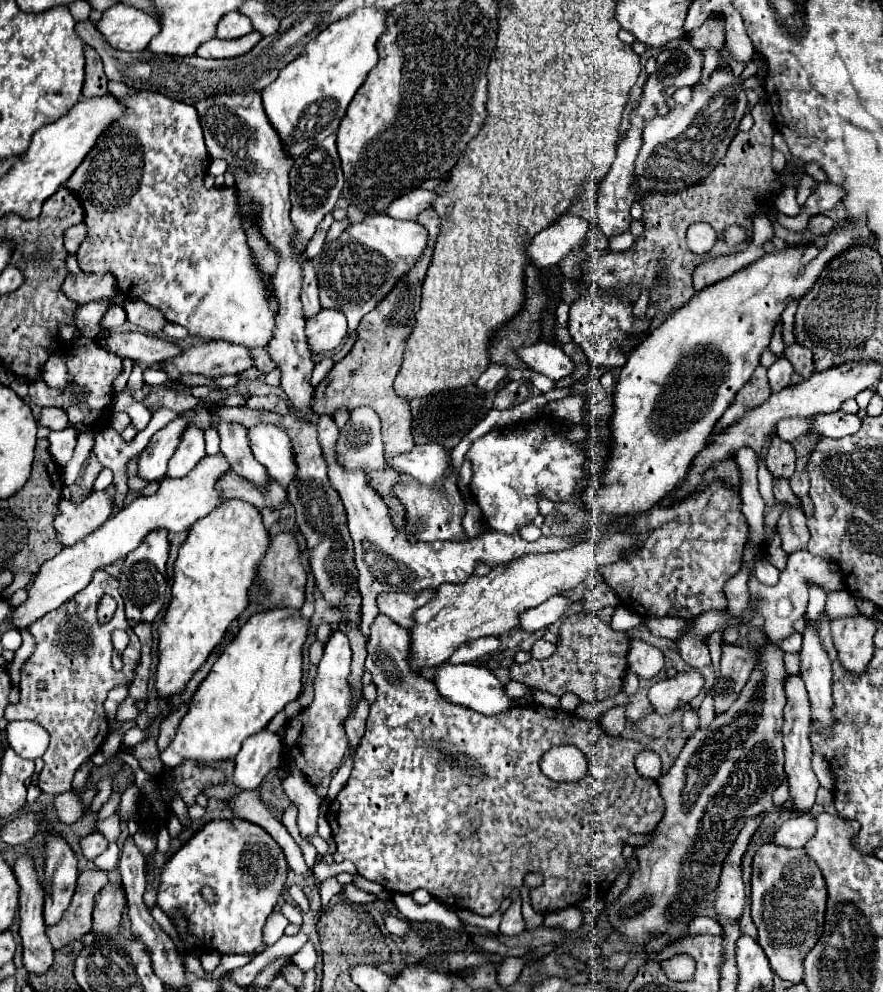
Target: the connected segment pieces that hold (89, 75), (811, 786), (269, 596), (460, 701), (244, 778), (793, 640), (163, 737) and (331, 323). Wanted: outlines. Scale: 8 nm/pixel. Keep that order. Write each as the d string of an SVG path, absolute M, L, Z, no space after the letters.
M84 45L84 53L86 53L86 81L84 81L82 95L84 97L106 95L108 93L108 79L102 69L100 55L90 45Z
M790 675L786 679L786 707L784 707L784 727L782 727L782 737L784 737L784 751L786 751L786 765L784 771L788 775L788 787L790 787L790 803L792 803L792 813L810 813L814 801L816 801L816 789L820 787L812 767L812 749L810 749L810 699L806 695L806 685L802 683L800 675Z
M280 533L270 541L270 547L266 551L266 557L262 559L260 567L258 567L258 577L254 581L254 585L250 587L250 603L246 607L246 611L230 625L228 629L228 637L226 639L234 639L234 635L238 633L238 629L254 615L254 613L262 613L272 609L272 605L282 605L282 607L292 607L292 609L300 609L304 603L304 583L306 583L306 571L300 565L300 551L298 551L298 543L290 533Z
M468 663L440 665L440 671L438 671L434 683L446 701L452 701L456 705L464 705L464 707L474 709L482 715L500 715L502 711L508 711L510 707L516 705L516 699L506 695L506 689L498 681L498 677L488 667L482 667L482 665L468 665Z
M266 729L252 735L246 743L242 743L242 751L234 757L234 761L234 785L240 789L258 787L264 775L282 763L280 737Z
M792 633L788 639L784 639L782 643L778 643L784 651L792 651L792 653L798 653L800 651L800 643L802 643L802 637L798 633Z
M182 705L180 709L176 709L174 715L170 715L168 719L162 721L162 725L160 725L160 735L158 735L158 749L160 749L160 751L164 751L164 749L170 745L170 741L174 739L176 727L178 727L180 719L184 717L184 713L186 713L186 705Z
M322 309L306 323L306 339L314 353L326 353L340 347L346 337L346 317L338 309Z

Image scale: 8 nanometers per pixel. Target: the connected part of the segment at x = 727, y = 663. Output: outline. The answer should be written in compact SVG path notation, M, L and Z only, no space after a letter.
M722 643L722 657L720 657L720 671L718 671L720 677L712 685L716 715L728 711L728 707L738 699L754 667L754 659L756 653L752 649Z

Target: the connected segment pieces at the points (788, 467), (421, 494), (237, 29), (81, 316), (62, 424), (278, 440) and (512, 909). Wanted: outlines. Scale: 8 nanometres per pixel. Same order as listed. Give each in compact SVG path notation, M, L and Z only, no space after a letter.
M778 443L778 457L766 457L766 467L774 477L790 477L796 469L794 447L786 443Z
M450 471L446 483L444 483L444 493L438 493L422 483L418 483L412 477L402 477L402 483L396 485L396 495L406 507L406 533L414 533L418 541L444 541L444 539L454 539L454 541L466 541L464 529L462 529L462 517L466 513L462 495L456 487L456 475Z
M232 11L230 15L224 15L222 21L218 23L216 37L218 39L240 39L242 35L248 35L250 31L254 31L250 19L246 19L246 15L238 11Z
M100 299L98 303L88 303L88 305L78 307L76 321L78 321L78 327L82 329L84 335L96 337L100 333L100 319L104 317L108 307L110 307L108 299Z
M44 407L40 423L46 425L46 427L50 427L50 429L54 429L54 431L66 429L66 411L54 409L54 407Z
M256 425L248 429L250 447L254 457L268 469L284 489L294 481L296 459L290 437L276 425Z
M516 901L504 911L504 917L500 923L500 933L502 935L520 935L522 931L524 931L524 919L520 913L520 901Z

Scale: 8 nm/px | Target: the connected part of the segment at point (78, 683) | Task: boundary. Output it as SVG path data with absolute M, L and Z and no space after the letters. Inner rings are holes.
M102 569L94 573L94 579L90 581L90 585L86 589L82 589L78 595L74 595L72 599L62 603L62 607L58 607L58 609L46 613L42 619L34 621L28 629L36 639L36 651L20 669L20 675L22 675L22 679L20 679L20 701L18 701L18 705L10 705L6 709L4 719L8 723L20 721L20 719L36 721L50 733L50 747L42 757L46 765L44 765L42 773L38 775L38 787L46 793L64 793L64 791L72 789L72 777L74 777L76 769L82 763L86 763L100 749L104 739L108 737L108 719L106 719L106 713L104 713L104 699L106 699L110 689L114 689L118 685L130 685L134 681L136 667L140 663L142 645L140 645L140 639L136 637L136 633L132 631L126 615L124 615L124 603L122 603L122 597L118 593L118 581L112 579ZM102 595L112 595L118 601L118 609L116 609L112 621L106 623L106 625L100 625L98 619L96 619L96 605L98 605L98 599ZM114 629L122 629L130 637L128 647L122 651L124 667L120 671L116 671L112 667L112 653L114 653L112 631ZM38 683L44 683L46 687L38 689Z

